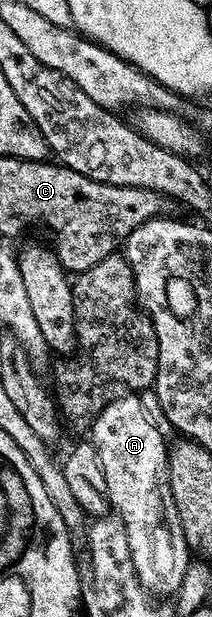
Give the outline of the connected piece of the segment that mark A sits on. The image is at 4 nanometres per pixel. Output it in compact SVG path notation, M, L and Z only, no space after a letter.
M113 396L90 421L90 440L100 450L108 503L124 525L138 579L153 595L176 595L190 564L190 546L184 538L184 528L180 526L178 507L168 482L170 445L164 442L147 407L136 398L139 396L124 396L128 397Z

